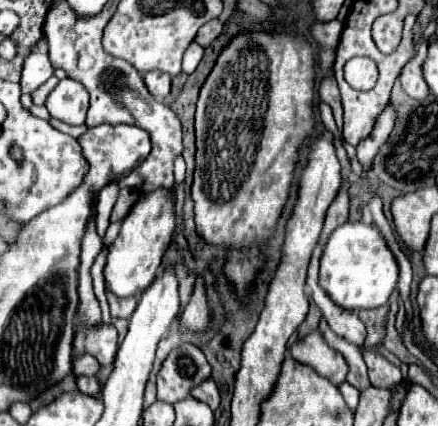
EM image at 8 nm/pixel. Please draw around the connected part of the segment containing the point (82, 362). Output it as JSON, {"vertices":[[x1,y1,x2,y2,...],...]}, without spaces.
{"vertices":[[82,355,74,359,74,375,96,375,100,363,92,355]]}

